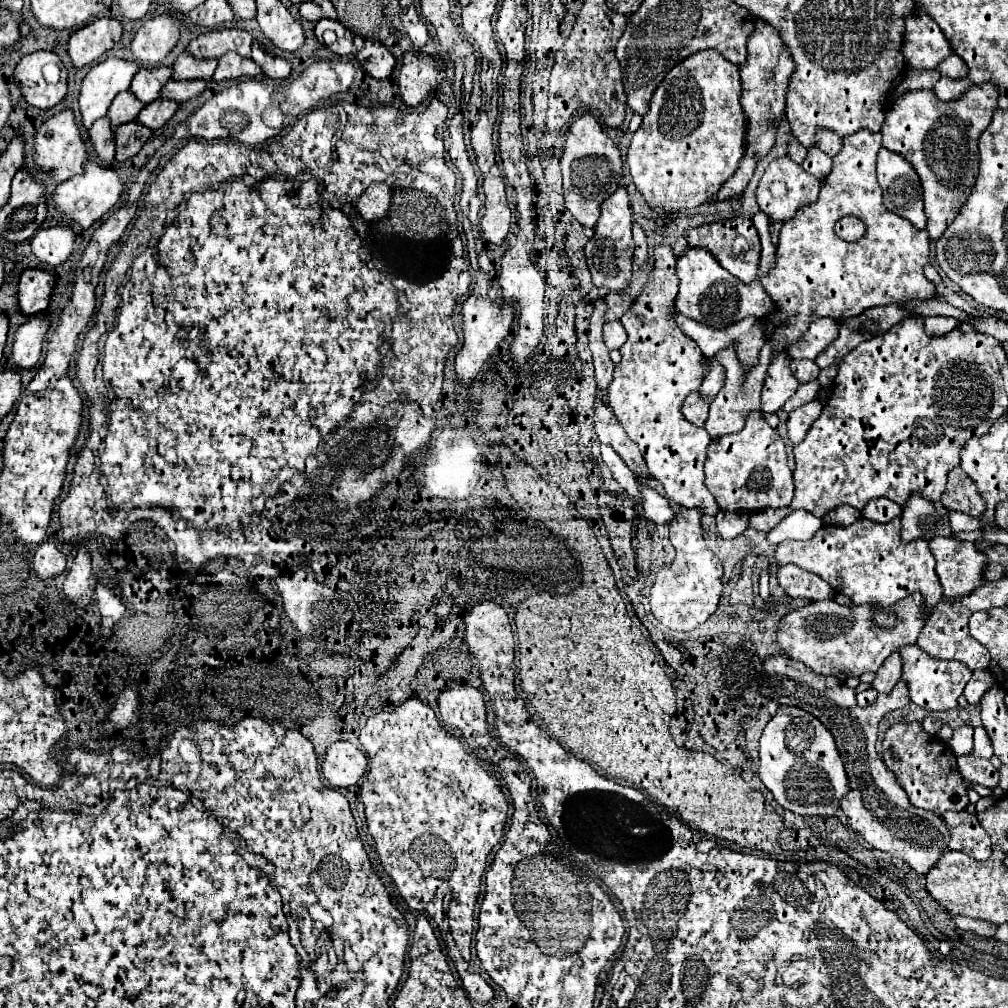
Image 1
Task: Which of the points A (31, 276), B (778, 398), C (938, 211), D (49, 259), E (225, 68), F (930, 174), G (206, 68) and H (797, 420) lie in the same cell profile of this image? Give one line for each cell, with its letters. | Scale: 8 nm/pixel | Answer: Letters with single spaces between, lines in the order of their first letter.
A
B
C F
D
E
G
H

